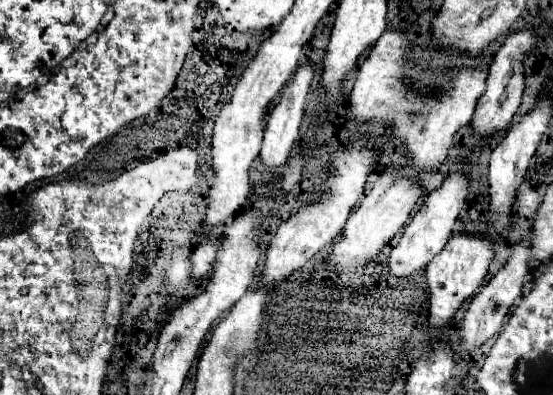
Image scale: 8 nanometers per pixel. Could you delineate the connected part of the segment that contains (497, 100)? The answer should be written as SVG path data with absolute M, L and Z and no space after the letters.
M520 30L512 36L506 38L506 42L502 44L502 48L496 52L490 68L488 68L488 78L486 78L486 92L482 94L482 98L478 98L476 102L476 112L470 120L470 130L474 136L478 136L480 140L488 140L498 132L504 132L506 126L510 126L512 116L516 114L518 106L520 106L520 96L524 90L524 68L522 68L522 60L524 54L530 52L530 48L536 46L536 40L532 36L532 30Z

